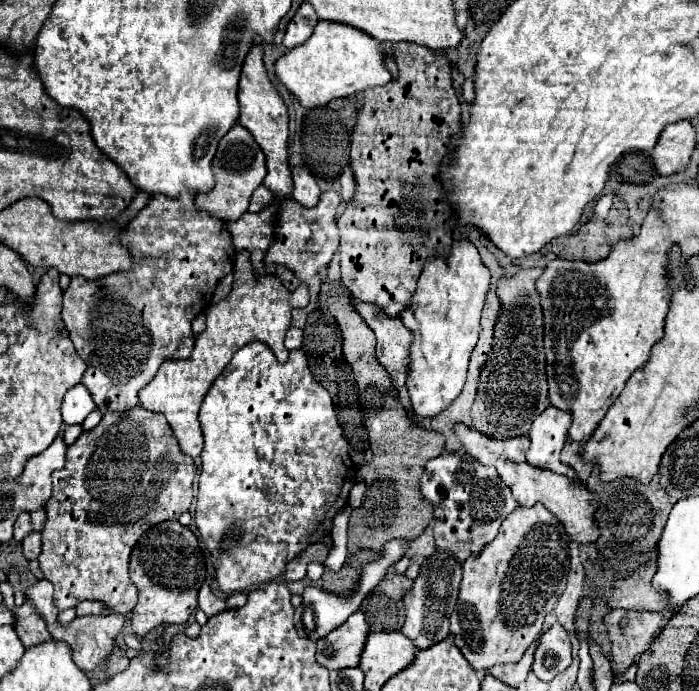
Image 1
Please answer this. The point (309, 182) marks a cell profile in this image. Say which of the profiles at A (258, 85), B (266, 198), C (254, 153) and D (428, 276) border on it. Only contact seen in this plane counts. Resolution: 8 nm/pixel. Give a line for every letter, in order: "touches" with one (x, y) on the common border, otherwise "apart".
A: touches (293, 182)
B: apart
C: apart
D: apart

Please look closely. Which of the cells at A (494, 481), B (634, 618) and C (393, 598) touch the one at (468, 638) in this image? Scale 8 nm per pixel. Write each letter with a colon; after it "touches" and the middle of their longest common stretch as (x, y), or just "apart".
A: touches (493, 539)
B: apart
C: apart

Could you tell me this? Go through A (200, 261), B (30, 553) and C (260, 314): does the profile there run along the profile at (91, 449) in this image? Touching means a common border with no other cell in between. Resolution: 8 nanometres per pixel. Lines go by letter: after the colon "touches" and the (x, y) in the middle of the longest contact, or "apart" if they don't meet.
A: touches (119, 411)
B: touches (41, 544)
C: touches (170, 429)

